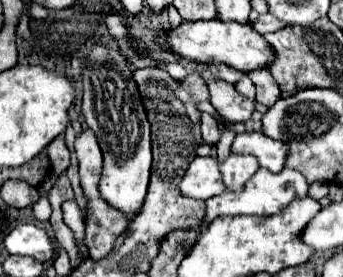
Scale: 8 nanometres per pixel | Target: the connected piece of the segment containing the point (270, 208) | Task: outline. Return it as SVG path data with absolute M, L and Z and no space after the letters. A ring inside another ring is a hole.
M259 168L257 174L247 182L247 186L241 192L229 192L225 190L219 196L213 196L207 200L207 222L211 222L215 216L235 216L235 214L255 214L255 216L273 216L283 210L291 200L305 198L307 196L307 180L303 174L283 168L279 174L269 172L267 168Z

